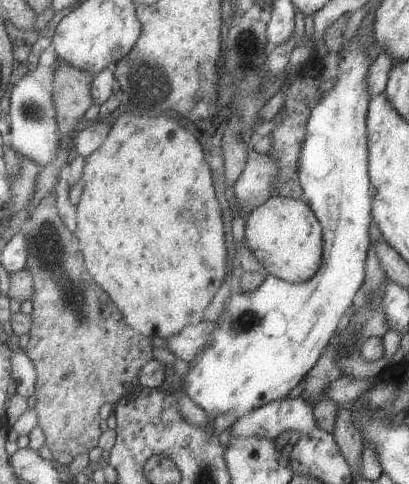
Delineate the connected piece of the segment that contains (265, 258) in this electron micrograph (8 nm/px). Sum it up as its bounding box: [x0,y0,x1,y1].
[244,196,321,283]

